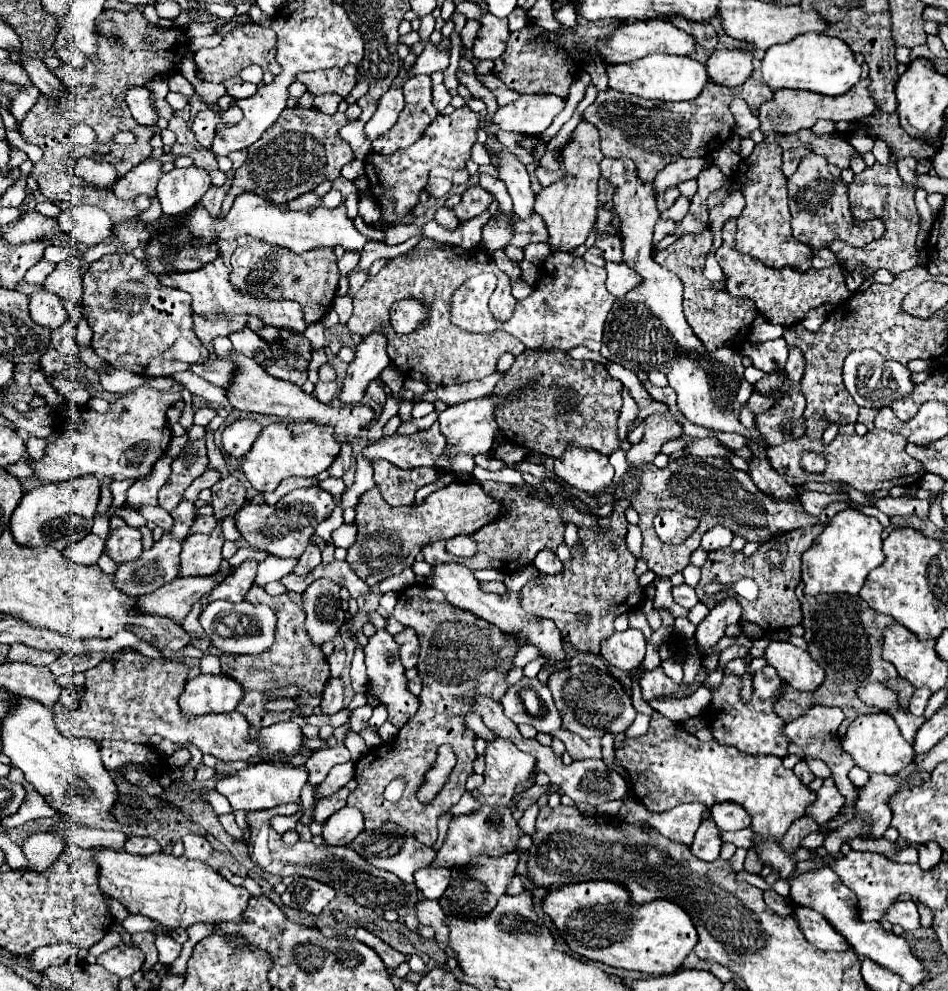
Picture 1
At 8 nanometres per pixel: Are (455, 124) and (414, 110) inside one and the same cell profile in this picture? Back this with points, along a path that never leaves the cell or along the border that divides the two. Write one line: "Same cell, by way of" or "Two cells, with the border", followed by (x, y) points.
Two cells, with the border (373, 152), (389, 155), (397, 152), (397, 150), (409, 148), (409, 146), (412, 146), (419, 140), (427, 126), (440, 113)

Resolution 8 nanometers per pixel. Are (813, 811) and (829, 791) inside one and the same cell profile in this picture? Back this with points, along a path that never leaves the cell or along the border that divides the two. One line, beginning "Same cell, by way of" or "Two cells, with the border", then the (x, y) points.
Same cell, by way of (820, 803)

